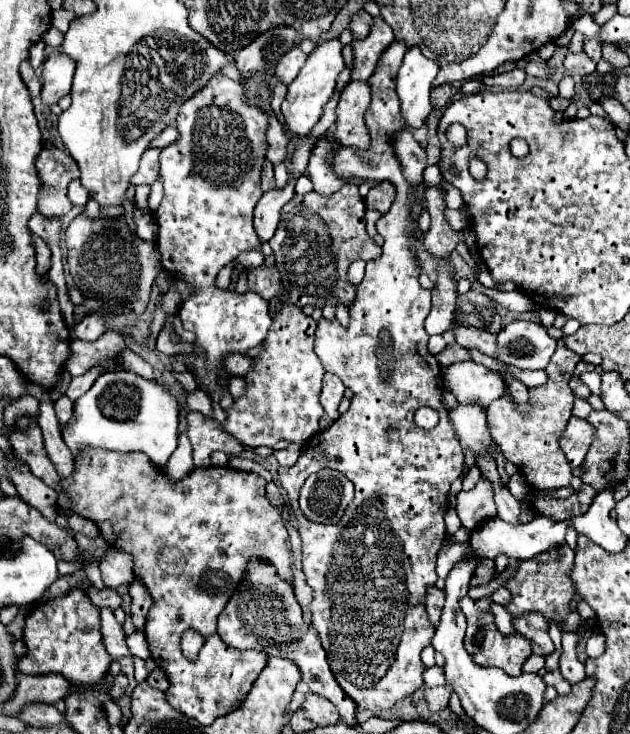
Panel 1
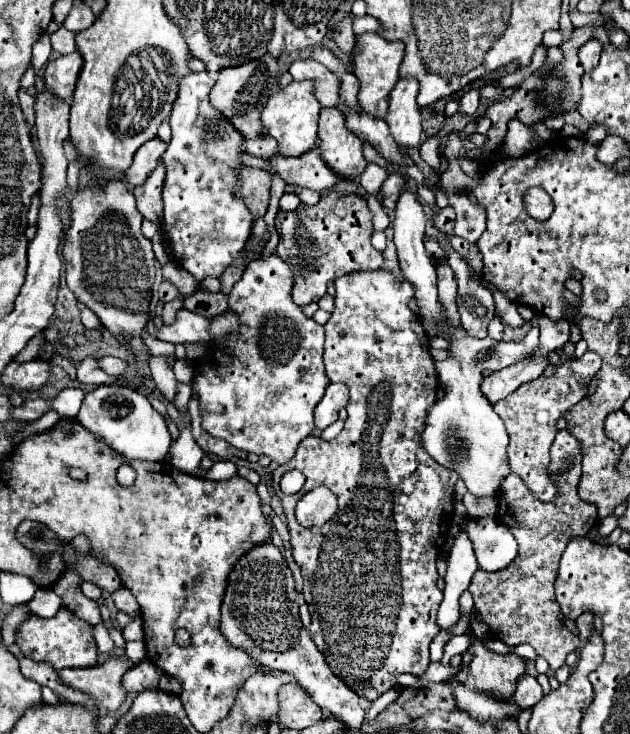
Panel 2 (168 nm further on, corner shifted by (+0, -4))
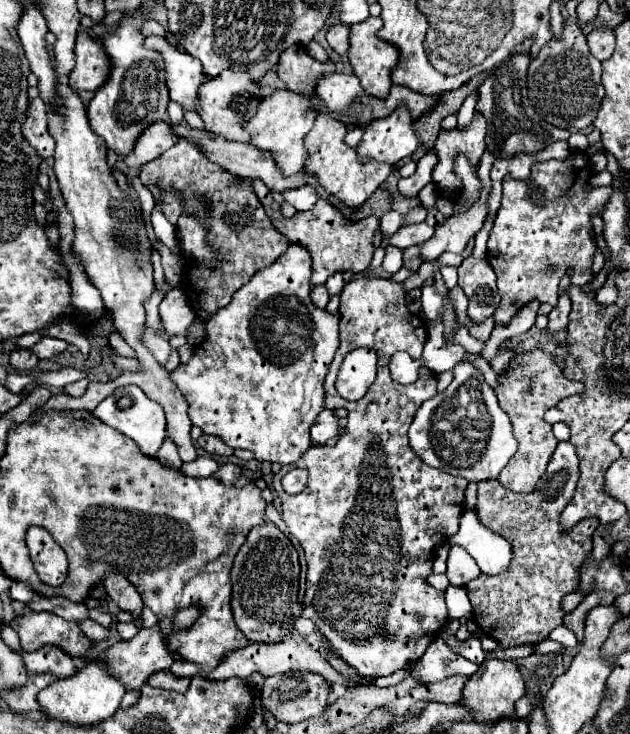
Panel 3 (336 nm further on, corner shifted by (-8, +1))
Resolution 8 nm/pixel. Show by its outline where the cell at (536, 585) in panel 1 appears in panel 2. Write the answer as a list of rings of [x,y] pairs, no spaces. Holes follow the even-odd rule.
[[[563,428],[551,444],[551,474],[555,478],[555,484],[559,486],[559,496],[555,502],[545,503],[536,500],[522,479],[515,473],[509,474],[501,482],[501,488],[499,488],[501,500],[499,500],[499,508],[497,508],[497,520],[503,522],[505,526],[509,526],[509,530],[515,534],[515,538],[519,542],[519,556],[505,570],[499,570],[499,572],[477,570],[469,590],[475,598],[475,608],[481,612],[483,620],[491,628],[489,632],[493,636],[497,636],[501,642],[505,642],[507,646],[517,646],[523,642],[531,644],[537,650],[537,654],[541,654],[549,662],[549,676],[555,676],[555,672],[565,664],[567,654],[577,650],[581,644],[579,636],[575,632],[571,632],[569,626],[561,626],[563,612],[557,604],[555,590],[553,590],[559,560],[561,560],[561,554],[571,538],[583,536],[593,526],[597,526],[595,504],[589,504],[577,496],[577,482],[579,482],[579,474],[581,474],[581,446],[579,446],[579,440],[567,428]]]

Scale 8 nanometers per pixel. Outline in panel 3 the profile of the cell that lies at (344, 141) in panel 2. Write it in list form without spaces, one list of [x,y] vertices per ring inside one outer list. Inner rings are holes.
[[[325,113],[317,115],[313,129],[305,137],[305,149],[307,149],[309,157],[303,165],[303,169],[307,173],[315,175],[317,181],[323,185],[323,189],[329,195],[335,195],[339,201],[343,201],[351,209],[359,209],[373,195],[373,191],[383,181],[387,181],[393,167],[391,165],[375,165],[375,161],[361,163],[359,157],[355,157],[355,149],[347,147],[343,141],[347,131],[349,129],[343,129],[343,125],[339,125],[333,117],[329,117]]]

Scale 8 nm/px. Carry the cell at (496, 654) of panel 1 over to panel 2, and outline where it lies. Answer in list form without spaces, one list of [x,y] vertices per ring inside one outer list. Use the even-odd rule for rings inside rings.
[[[473,636],[471,660],[461,662],[457,678],[461,682],[467,682],[467,686],[471,688],[511,698],[517,688],[517,680],[525,674],[525,670],[525,660],[515,652],[497,654],[489,650],[481,638]]]

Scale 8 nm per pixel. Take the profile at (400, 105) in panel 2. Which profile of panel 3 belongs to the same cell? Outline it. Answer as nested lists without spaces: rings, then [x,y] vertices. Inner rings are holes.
[[[397,109],[391,117],[387,117],[385,121],[373,121],[371,125],[365,127],[363,139],[357,145],[357,155],[359,159],[373,159],[373,161],[381,161],[381,163],[389,163],[395,165],[397,161],[401,161],[403,157],[409,157],[415,153],[419,141],[415,137],[413,131],[413,121],[411,117],[407,117],[407,109]]]

